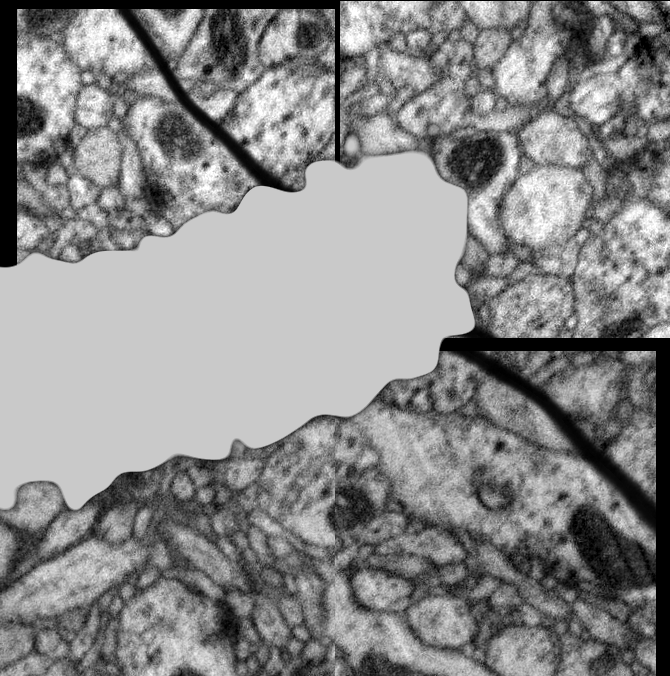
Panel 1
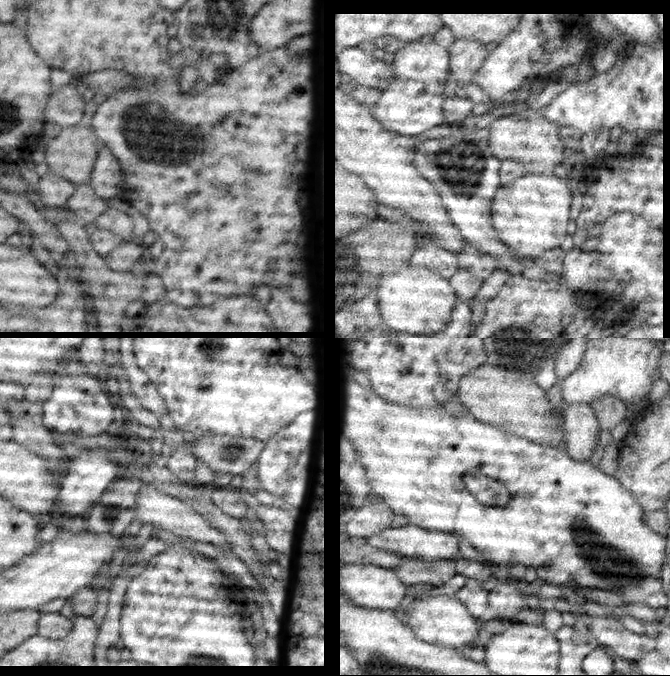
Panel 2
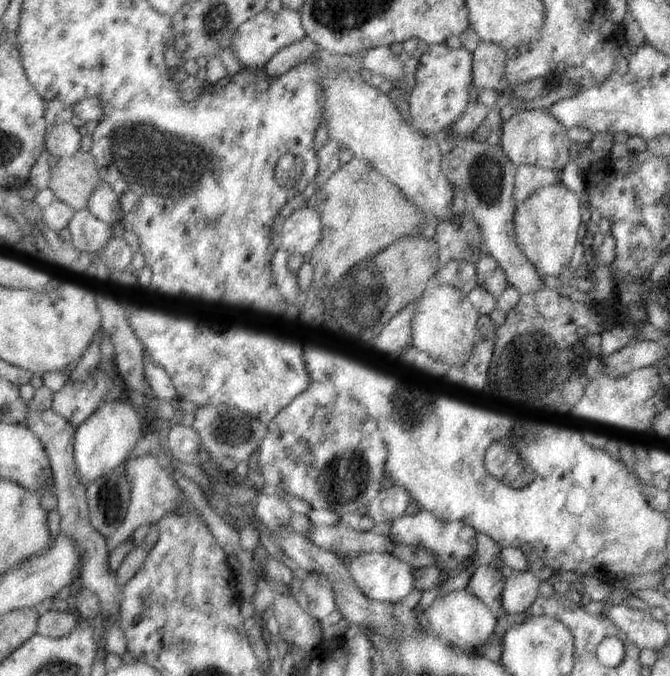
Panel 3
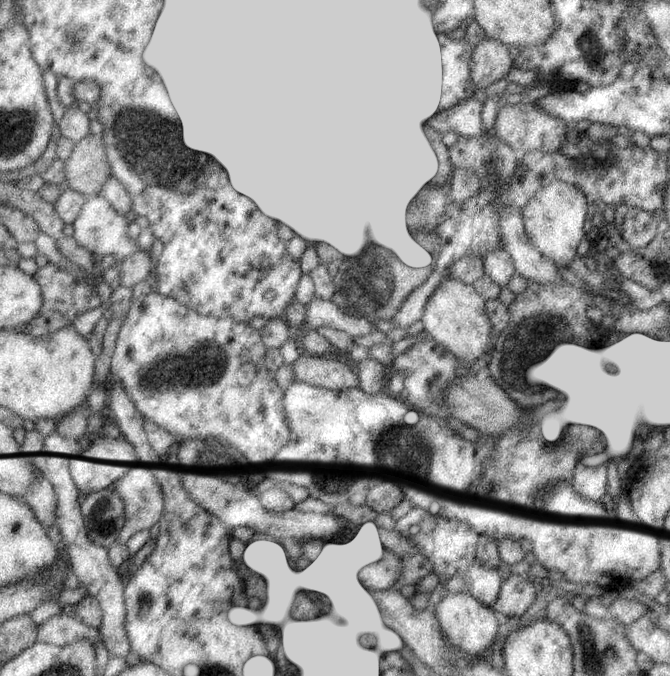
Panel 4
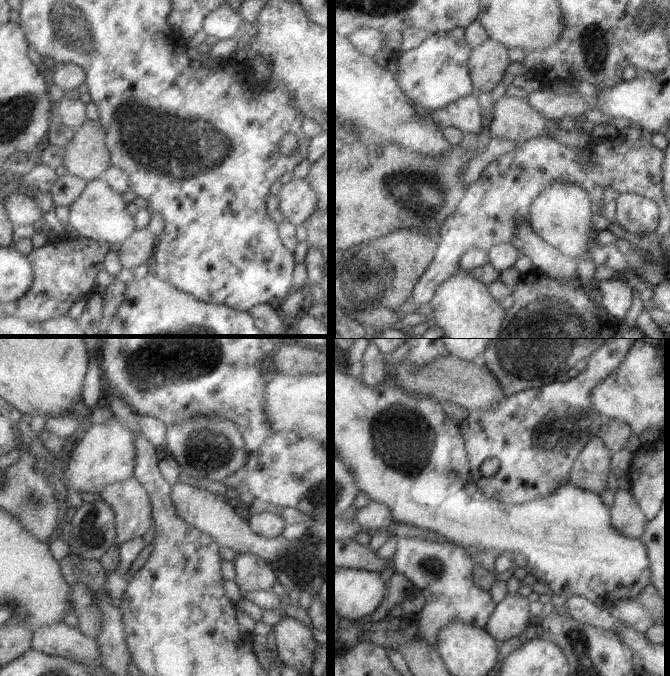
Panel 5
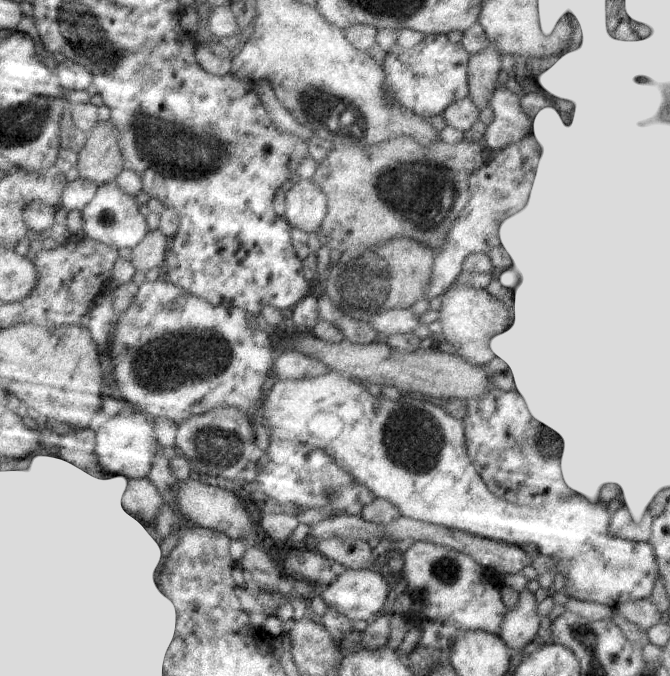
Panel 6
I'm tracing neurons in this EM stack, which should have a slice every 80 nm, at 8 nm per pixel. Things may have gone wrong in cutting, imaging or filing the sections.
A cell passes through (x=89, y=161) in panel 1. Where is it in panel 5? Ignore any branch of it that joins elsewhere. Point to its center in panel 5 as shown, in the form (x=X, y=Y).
(x=89, y=156)

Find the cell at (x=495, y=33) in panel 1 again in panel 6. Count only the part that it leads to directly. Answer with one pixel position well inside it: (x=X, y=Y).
(x=483, y=68)

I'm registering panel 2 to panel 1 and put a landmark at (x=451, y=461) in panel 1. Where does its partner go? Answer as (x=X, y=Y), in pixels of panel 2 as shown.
(x=441, y=455)

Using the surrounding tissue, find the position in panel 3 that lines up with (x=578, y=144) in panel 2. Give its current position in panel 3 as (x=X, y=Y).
(x=590, y=144)

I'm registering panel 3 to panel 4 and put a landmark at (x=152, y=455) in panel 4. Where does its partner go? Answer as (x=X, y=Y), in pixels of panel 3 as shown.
(x=162, y=411)

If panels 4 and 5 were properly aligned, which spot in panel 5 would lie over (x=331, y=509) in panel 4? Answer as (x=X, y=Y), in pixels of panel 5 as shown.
(x=319, y=533)

